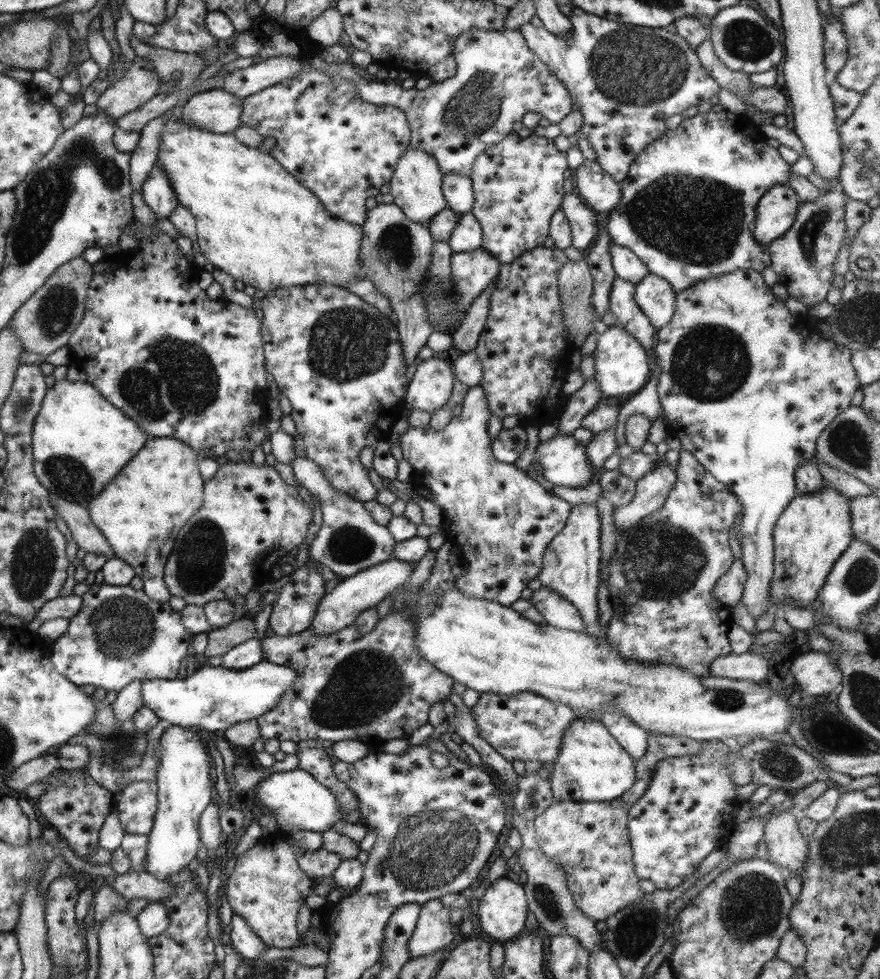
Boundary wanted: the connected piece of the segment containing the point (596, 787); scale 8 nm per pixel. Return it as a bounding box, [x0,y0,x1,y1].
[549,717,634,802]

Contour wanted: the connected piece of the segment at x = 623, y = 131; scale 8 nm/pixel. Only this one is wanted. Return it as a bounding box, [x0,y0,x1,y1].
[518,6,720,183]

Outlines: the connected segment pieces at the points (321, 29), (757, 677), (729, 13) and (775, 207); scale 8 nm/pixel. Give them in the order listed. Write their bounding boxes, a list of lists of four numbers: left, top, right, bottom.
[[306,6,343,50],[709,651,767,684],[709,3,784,76],[753,184,799,245]]

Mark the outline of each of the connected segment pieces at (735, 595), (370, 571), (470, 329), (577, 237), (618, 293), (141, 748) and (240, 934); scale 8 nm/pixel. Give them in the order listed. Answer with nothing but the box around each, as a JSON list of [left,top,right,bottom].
[[712,558,747,610],[309,558,414,635],[451,275,495,353],[559,191,601,251],[608,277,656,362],[83,702,147,770],[229,914,267,960]]

